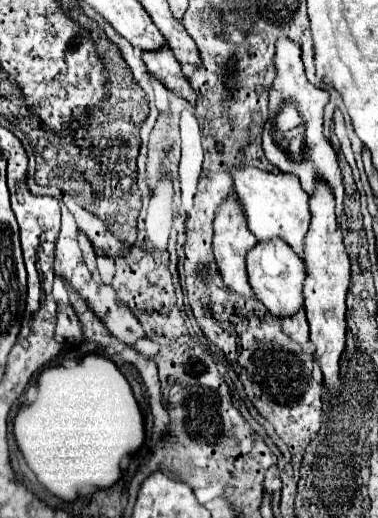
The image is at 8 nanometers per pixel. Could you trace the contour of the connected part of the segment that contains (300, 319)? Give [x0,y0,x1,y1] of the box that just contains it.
[282,309,310,347]

